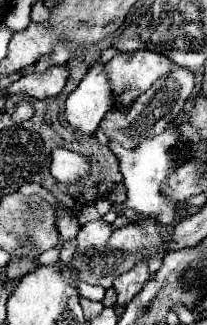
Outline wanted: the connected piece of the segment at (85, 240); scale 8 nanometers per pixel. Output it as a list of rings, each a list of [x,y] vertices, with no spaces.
[[[93,220],[81,226],[79,234],[77,234],[77,252],[75,256],[83,256],[87,250],[95,248],[95,246],[103,246],[111,236],[111,224],[101,222],[101,220]]]

